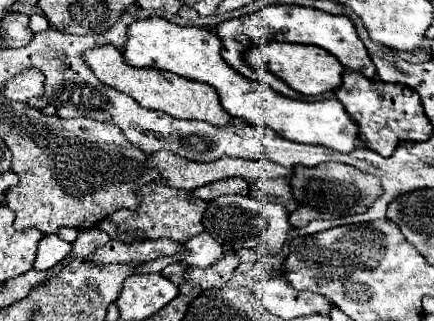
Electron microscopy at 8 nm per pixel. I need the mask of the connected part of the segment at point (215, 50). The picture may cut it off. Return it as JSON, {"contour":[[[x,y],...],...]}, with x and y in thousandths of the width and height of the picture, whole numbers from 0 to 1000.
{"contour":[[[341,53],[327,65],[309,65],[295,84],[290,109],[295,121],[281,165],[295,202],[355,209],[419,234],[442,252],[479,259],[498,277],[512,333],[535,364],[562,371],[567,383],[622,396],[668,439],[747,452],[783,477],[806,477],[825,452],[825,396],[802,364],[802,352],[774,302],[742,315],[691,315],[654,302],[599,252],[567,246],[512,184],[507,121],[465,84],[415,84],[406,72],[382,65],[378,53]]]}

